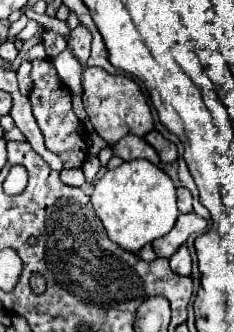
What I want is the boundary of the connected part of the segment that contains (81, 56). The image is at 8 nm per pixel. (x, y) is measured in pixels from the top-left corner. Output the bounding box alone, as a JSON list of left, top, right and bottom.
[70,24,92,66]

